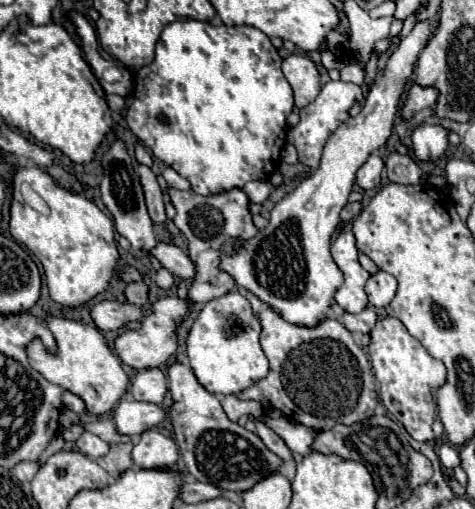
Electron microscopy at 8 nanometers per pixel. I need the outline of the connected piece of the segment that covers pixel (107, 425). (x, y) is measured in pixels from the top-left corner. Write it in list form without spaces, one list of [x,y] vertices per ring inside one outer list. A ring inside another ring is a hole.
[[[112,415],[104,417],[102,421],[100,421],[100,419],[96,419],[96,425],[92,425],[92,423],[84,421],[84,419],[82,419],[80,423],[82,423],[82,427],[84,427],[86,431],[96,433],[96,435],[98,435],[98,437],[102,437],[106,443],[128,443],[128,441],[132,441],[132,437],[130,437],[130,435],[122,435],[122,433],[118,433],[118,429],[116,429],[116,425],[114,425]]]

